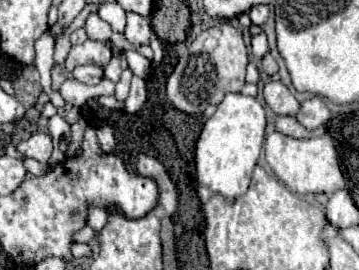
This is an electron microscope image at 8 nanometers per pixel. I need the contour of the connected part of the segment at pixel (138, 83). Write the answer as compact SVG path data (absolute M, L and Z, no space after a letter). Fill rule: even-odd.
M132 76L132 84L130 84L130 96L124 102L124 112L126 114L136 114L146 102L146 86L144 80L138 76Z

